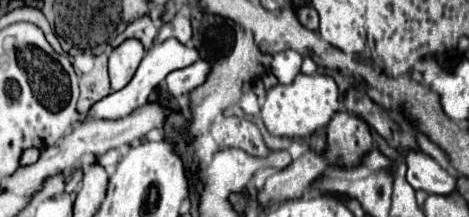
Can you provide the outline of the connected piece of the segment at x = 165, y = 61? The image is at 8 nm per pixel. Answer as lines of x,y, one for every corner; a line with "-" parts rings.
168,39
168,41
162,41
162,43
154,43
152,49
146,51
146,57
142,59
142,63
140,63
134,79
128,83
128,87
116,91
116,93
110,93
110,95
104,97
100,103
96,103
96,107
92,107
92,111
90,111
90,117
94,117
94,119
120,119
120,117
130,115
134,109
138,109
138,107
142,107
144,103
148,103
150,93
152,93
172,71
186,69
186,67
194,65
198,59
200,59
200,51
198,51
196,47
188,47
188,45
180,43
178,39

